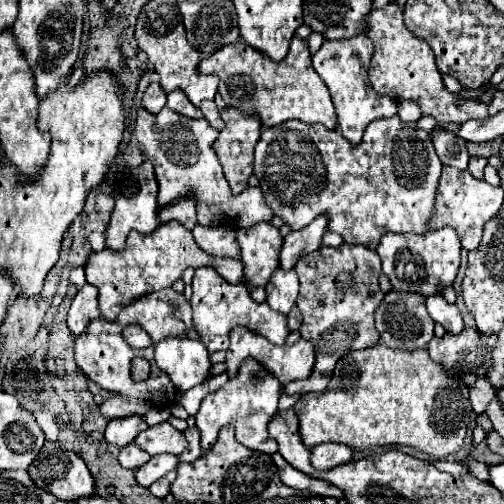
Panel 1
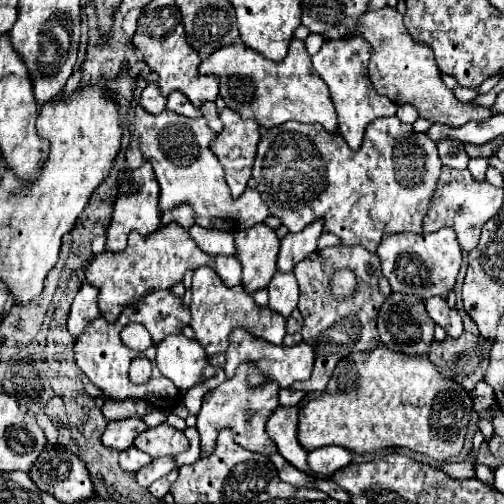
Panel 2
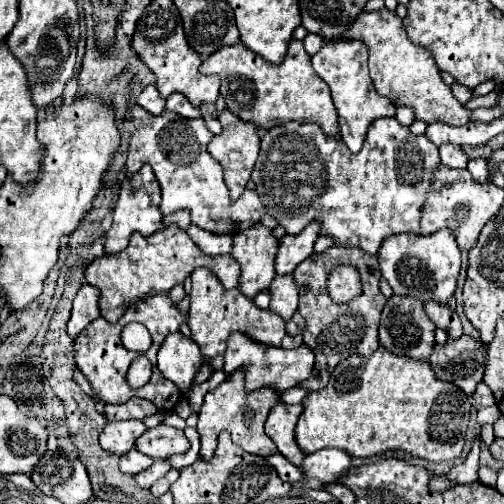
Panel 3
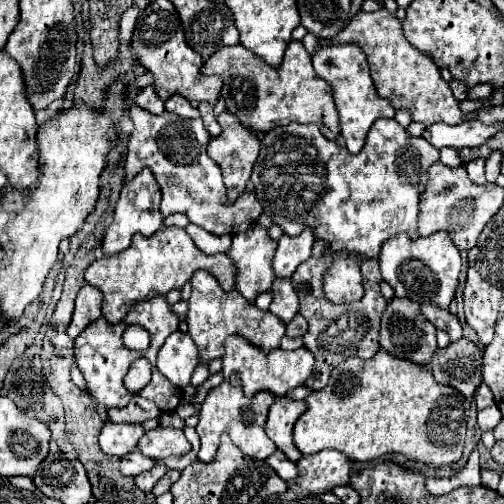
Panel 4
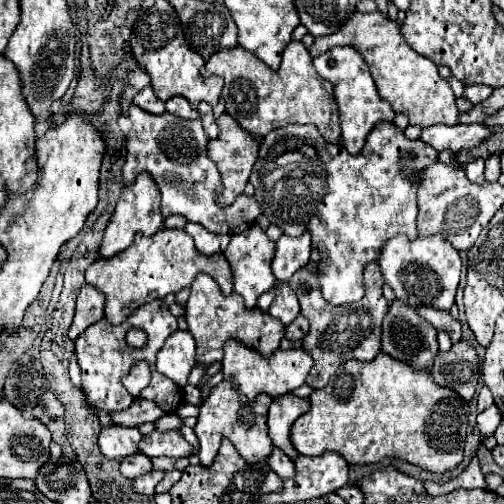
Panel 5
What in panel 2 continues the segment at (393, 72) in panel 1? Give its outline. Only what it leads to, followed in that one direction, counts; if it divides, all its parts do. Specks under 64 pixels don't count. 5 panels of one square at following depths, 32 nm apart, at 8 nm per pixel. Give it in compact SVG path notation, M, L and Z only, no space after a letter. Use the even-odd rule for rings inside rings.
M380 8L374 12L366 12L364 18L360 18L360 28L352 32L352 36L362 36L370 46L370 80L378 94L388 96L394 104L412 104L420 118L448 124L448 126L462 126L470 120L488 120L492 112L482 106L462 104L456 100L452 90L442 82L440 70L434 60L434 52L412 40L402 24L402 16L396 8Z

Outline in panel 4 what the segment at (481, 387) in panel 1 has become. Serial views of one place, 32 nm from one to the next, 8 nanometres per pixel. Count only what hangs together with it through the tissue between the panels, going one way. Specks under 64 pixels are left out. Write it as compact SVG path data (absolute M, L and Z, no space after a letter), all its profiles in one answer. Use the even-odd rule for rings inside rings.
M480 384L480 386L478 386L478 392L476 392L474 400L476 400L476 408L478 408L478 410L482 410L482 408L486 408L486 406L492 406L492 404L494 404L492 392L490 392L490 388L488 388L486 384Z

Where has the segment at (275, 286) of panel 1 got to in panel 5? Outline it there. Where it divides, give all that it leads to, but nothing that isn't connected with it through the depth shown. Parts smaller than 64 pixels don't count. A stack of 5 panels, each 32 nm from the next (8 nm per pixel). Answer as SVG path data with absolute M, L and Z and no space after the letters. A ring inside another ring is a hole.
M278 282L278 294L272 302L272 306L268 308L268 314L276 320L280 320L284 324L284 328L300 314L300 304L296 300L296 294L290 290L290 286L286 282Z

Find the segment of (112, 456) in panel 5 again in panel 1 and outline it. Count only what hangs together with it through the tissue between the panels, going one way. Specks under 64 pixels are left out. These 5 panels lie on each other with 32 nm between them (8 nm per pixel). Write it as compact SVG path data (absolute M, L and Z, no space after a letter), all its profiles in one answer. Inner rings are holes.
M128 416L124 420L110 420L106 426L106 432L104 432L104 440L112 446L124 448L130 442L134 442L134 438L146 428L148 428L148 424L140 416Z

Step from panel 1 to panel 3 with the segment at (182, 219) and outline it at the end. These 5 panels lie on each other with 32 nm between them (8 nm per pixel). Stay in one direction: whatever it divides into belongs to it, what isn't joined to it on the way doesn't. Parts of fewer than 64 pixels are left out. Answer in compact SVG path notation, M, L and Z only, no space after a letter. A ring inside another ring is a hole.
M180 210L180 212L174 212L170 216L164 216L164 226L170 226L170 224L176 224L180 228L188 228L190 226L190 214Z

